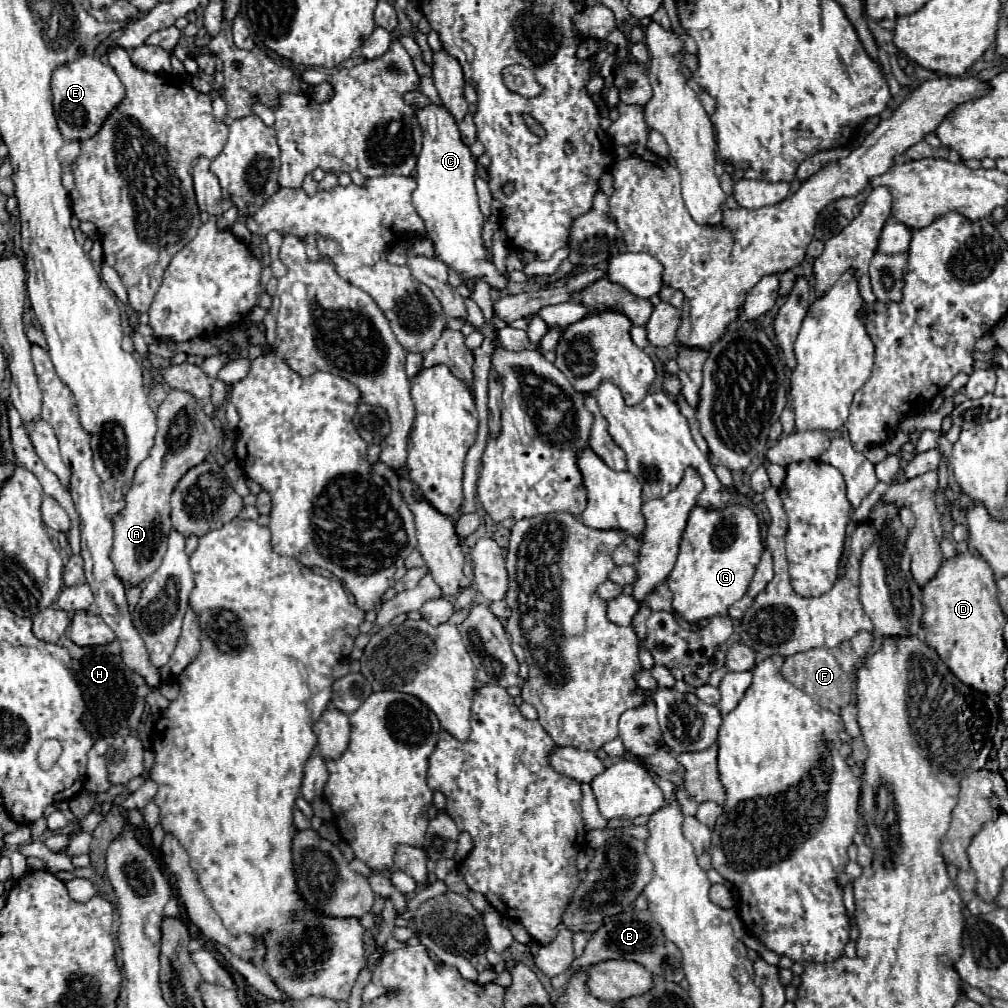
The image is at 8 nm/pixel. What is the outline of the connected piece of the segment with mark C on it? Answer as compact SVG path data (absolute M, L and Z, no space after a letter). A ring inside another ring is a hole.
M415 106L415 114L423 132L423 150L417 156L417 190L413 192L413 206L425 222L427 234L435 244L437 258L449 268L461 272L467 286L473 286L475 278L481 278L499 290L505 288L507 276L501 276L495 266L485 260L481 238L485 218L479 212L475 192L477 158L471 154L469 146L463 144L457 120L445 106Z

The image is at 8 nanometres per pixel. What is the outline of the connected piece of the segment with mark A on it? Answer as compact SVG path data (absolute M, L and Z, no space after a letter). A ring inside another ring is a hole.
M169 390L167 398L157 410L157 436L155 446L147 460L143 460L133 476L133 486L127 494L127 508L121 518L115 518L115 540L111 550L111 560L115 564L117 576L123 584L141 584L153 570L157 570L165 550L167 536L171 532L169 520L169 496L183 474L201 464L205 456L217 446L219 430L215 430L213 420L201 410L197 400L179 390Z

